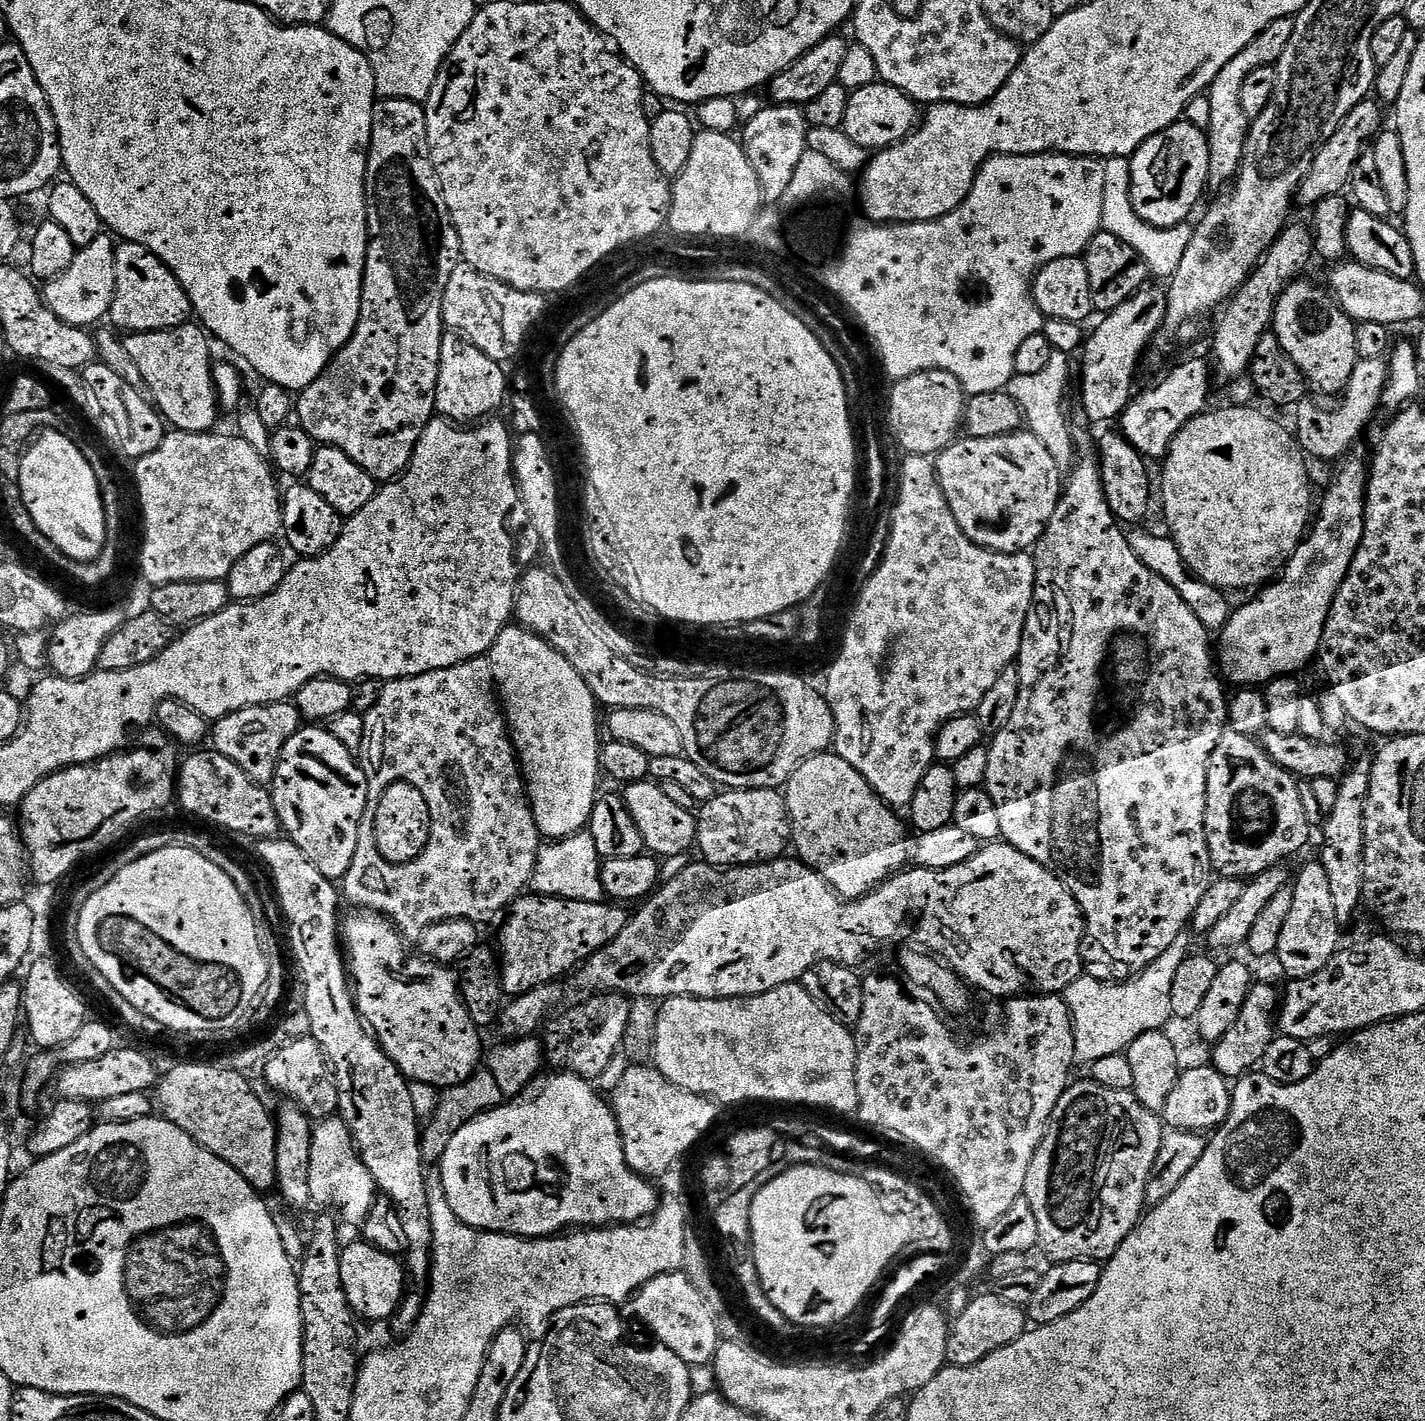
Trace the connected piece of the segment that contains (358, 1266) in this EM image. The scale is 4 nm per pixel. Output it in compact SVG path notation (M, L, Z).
M357 1238L353 1244L345 1243L340 1253L342 1266L342 1286L346 1290L348 1305L357 1317L368 1320L391 1321L396 1315L400 1301L406 1295L404 1280L406 1281L406 1268L403 1263L395 1260L392 1252L383 1252L375 1244Z

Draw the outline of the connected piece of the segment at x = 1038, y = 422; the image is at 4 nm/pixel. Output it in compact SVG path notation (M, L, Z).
M1055 351L1050 362L1038 374L1016 373L1006 389L1023 412L1023 421L1026 423L1027 431L1032 432L1038 438L1038 442L1046 446L1046 450L1050 450L1050 456L1062 470L1071 469L1074 463L1074 432L1071 427L1068 429L1068 408L1064 405L1068 400L1068 383L1071 380L1073 383L1074 380L1074 368L1072 372L1068 360L1070 360L1069 353Z

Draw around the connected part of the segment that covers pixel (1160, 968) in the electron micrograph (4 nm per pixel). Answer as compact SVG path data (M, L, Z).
M1182 935L1155 960L1145 972L1131 980L1113 982L1096 980L1087 974L1081 975L1062 995L1072 1014L1072 1024L1076 1027L1076 1054L1085 1065L1091 1066L1096 1060L1110 1058L1110 1054L1127 1053L1128 1048L1140 1035L1147 1031L1158 1031L1165 1027L1167 1020L1173 1019L1170 1006L1170 990L1174 987L1174 977L1178 966L1190 954L1187 935Z

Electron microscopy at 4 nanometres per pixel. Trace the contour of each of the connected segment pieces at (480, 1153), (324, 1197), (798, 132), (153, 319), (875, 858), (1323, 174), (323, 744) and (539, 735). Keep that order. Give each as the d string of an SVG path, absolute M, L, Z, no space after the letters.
M557 1071L556 1076L541 1074L520 1093L519 1096L509 1099L500 1107L475 1116L466 1122L450 1138L442 1158L438 1162L438 1171L442 1174L442 1186L446 1186L446 1198L450 1202L450 1210L464 1223L472 1228L479 1228L482 1232L505 1232L511 1236L526 1236L529 1238L543 1238L554 1236L571 1229L573 1226L619 1226L643 1222L656 1214L662 1199L661 1193L638 1171L633 1171L627 1162L627 1153L624 1151L624 1138L620 1133L620 1122L613 1112L613 1105L607 1099L596 1093L591 1079L576 1076L572 1072Z
M340 1118L321 1120L315 1125L312 1133L312 1145L310 1146L310 1192L313 1201L318 1205L329 1204L340 1211L339 1219L348 1224L363 1225L364 1219L370 1214L370 1210L376 1205L378 1189L370 1170L364 1164L356 1146L352 1140L352 1132L348 1125Z
M772 104L761 112L756 112L743 125L744 138L742 145L745 154L749 156L761 184L763 199L770 202L780 202L784 193L789 189L790 181L794 178L794 169L802 154L809 151L807 146L807 132L809 123L804 117L803 107L795 104Z
M117 243L116 289L112 299L110 320L117 324L112 323L121 333L170 330L189 323L193 316L188 291L148 247L144 244Z
M821 754L802 762L788 779L784 801L792 819L792 844L795 855L814 869L845 900L858 900L909 867L914 856L914 844L908 841L910 828L899 820L897 813L881 800L870 782L835 754Z
M1369 98L1358 106L1354 106L1352 113L1344 119L1342 126L1338 126L1338 130L1329 138L1326 146L1322 146L1322 150L1318 150L1318 154L1314 158L1314 166L1310 166L1306 178L1300 183L1300 189L1296 192L1295 203L1299 207L1301 204L1307 210L1312 210L1323 199L1339 196L1351 185L1354 168L1360 155L1382 131L1380 123L1384 120L1384 112L1375 104L1374 100Z
M304 726L295 732L282 750L280 765L270 785L272 801L280 818L287 839L292 840L322 870L330 881L340 882L352 871L354 854L360 841L362 818L368 801L368 778L366 768L356 761L357 757L334 734L324 726Z
M523 626L504 628L490 659L541 837L555 842L585 831L602 777L602 720L596 717L596 696L567 657Z

